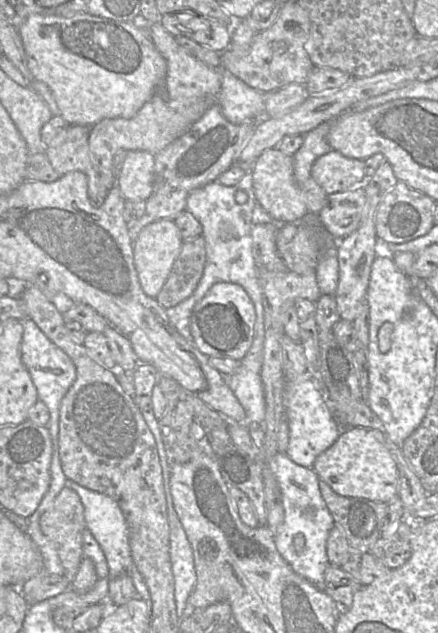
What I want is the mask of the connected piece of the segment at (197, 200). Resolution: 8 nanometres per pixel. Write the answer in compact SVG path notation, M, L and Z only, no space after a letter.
M246 173L235 186L225 186L214 181L191 191L187 197L186 210L202 225L206 261L203 275L194 292L179 304L167 308L166 314L177 331L190 343L193 343L190 330L193 308L210 288L219 282L235 283L243 287L254 304L256 319L263 319L260 303L261 295L264 295L263 286L252 255L252 213L255 206L256 199L249 173Z

